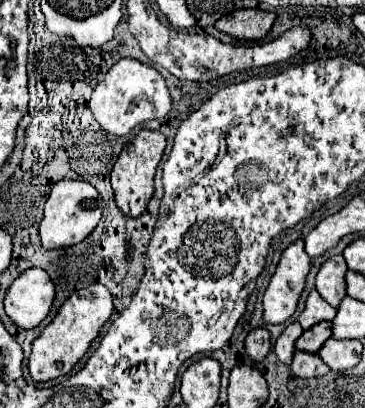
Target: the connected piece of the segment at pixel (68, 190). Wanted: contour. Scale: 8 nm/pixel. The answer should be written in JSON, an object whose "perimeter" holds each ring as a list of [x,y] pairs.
{"perimeter":[[[58,181],[52,185],[50,197],[44,207],[44,217],[38,227],[42,245],[46,249],[58,249],[58,247],[70,247],[80,241],[84,241],[94,227],[98,225],[102,217],[102,201],[96,187],[92,187],[86,181]]]}

